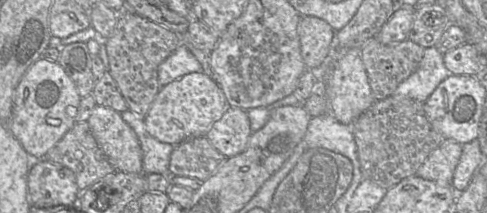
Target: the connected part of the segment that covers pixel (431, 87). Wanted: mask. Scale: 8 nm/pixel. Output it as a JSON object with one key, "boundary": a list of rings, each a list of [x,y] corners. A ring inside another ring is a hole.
{"boundary":[[[434,46],[427,47],[418,68],[397,86],[391,96],[408,97],[424,103],[450,75],[453,74],[446,68],[443,54]]]}

